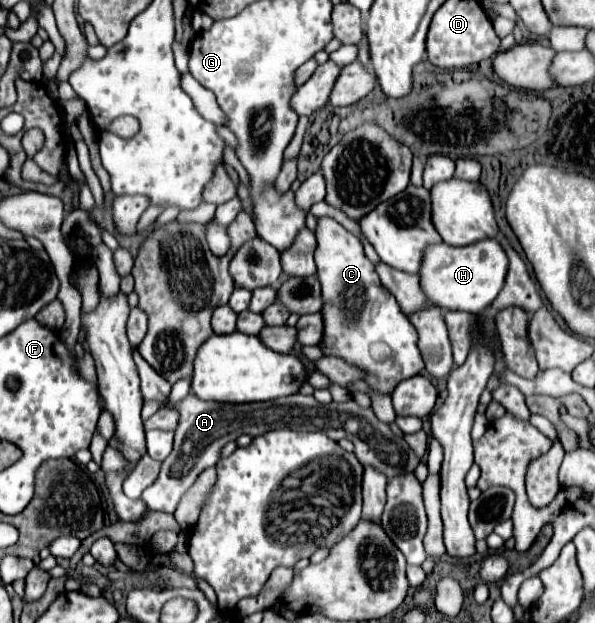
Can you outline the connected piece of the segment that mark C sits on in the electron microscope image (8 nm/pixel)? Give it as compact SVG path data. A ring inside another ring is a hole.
M321 217L317 223L317 277L323 289L325 335L321 349L325 355L341 357L367 371L367 383L379 393L391 393L399 381L419 375L423 359L417 349L417 331L401 313L395 297L381 285L373 263L365 257L357 237L337 221Z

